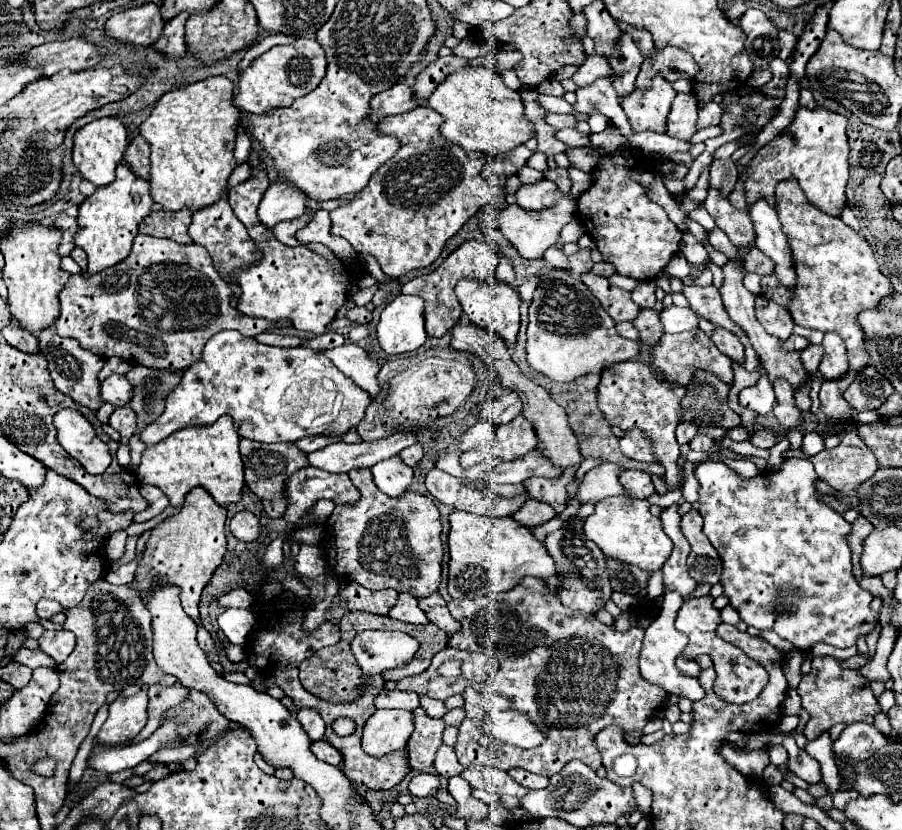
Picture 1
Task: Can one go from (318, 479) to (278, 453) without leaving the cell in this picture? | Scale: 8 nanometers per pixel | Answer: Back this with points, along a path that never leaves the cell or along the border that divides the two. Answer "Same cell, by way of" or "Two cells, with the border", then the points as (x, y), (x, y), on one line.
Two cells, with the border (282, 517), (286, 511), (284, 496), (286, 480), (296, 470), (309, 465)

